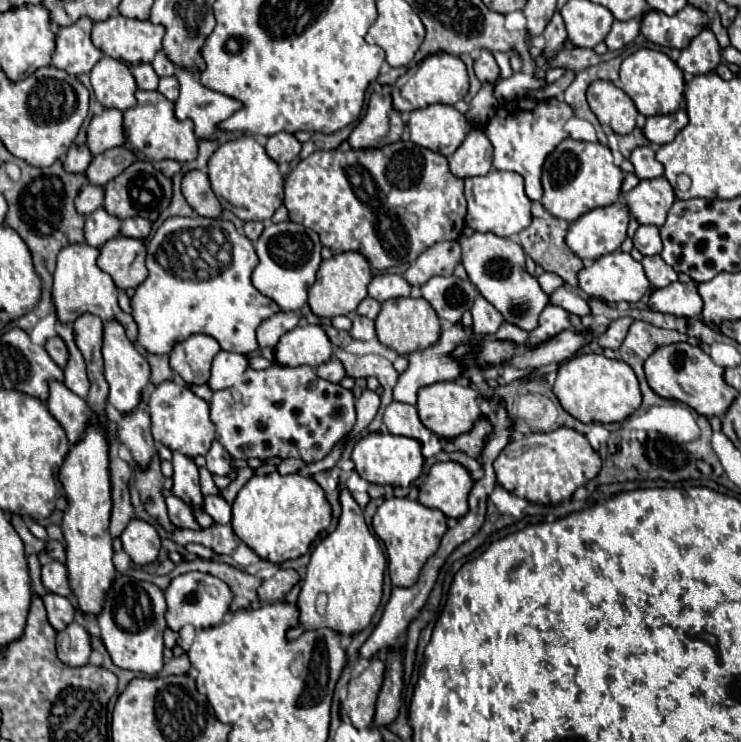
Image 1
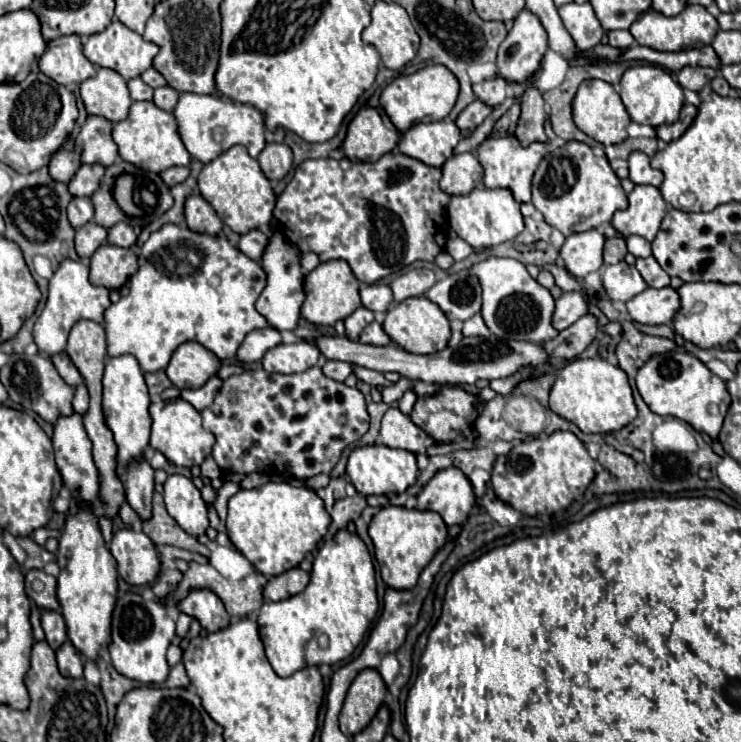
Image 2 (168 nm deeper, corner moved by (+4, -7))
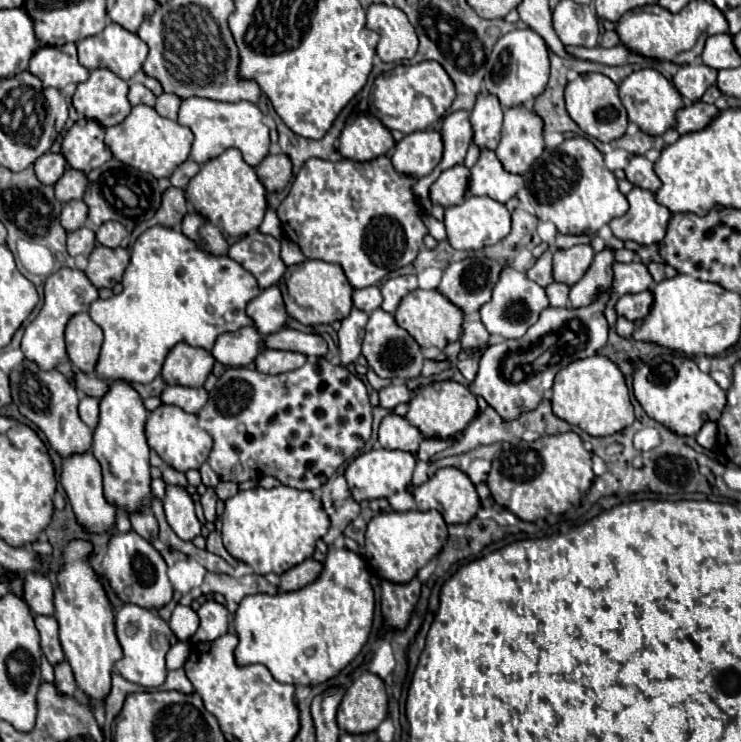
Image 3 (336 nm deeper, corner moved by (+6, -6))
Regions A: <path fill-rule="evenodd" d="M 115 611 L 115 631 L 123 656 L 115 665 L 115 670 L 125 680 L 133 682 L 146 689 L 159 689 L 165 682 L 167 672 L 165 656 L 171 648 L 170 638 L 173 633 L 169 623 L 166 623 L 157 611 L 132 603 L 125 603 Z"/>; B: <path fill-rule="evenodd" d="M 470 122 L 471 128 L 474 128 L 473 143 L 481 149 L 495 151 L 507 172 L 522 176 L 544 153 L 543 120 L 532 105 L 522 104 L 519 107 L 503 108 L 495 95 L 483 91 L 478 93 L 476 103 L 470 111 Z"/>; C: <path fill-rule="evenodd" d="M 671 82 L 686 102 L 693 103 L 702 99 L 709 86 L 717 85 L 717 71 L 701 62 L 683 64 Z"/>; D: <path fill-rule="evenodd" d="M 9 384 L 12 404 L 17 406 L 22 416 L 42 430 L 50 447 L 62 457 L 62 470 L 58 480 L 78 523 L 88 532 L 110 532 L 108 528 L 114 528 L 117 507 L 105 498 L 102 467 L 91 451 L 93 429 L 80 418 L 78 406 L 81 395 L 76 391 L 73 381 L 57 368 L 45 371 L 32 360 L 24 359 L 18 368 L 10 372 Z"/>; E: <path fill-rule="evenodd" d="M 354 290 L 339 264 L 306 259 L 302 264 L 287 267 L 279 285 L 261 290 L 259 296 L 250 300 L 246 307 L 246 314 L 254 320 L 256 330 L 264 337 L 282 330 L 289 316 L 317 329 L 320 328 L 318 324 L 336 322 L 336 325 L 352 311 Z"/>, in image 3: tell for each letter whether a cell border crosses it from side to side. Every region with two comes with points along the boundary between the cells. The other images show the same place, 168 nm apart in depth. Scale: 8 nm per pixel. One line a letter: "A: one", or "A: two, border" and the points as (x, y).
A: one
B: two, border (504, 108), (502, 110), (500, 138), (495, 150)
C: one
D: two, border (90, 451), (70, 453), (62, 457)
E: two, border (279, 285), (283, 304), (289, 315)

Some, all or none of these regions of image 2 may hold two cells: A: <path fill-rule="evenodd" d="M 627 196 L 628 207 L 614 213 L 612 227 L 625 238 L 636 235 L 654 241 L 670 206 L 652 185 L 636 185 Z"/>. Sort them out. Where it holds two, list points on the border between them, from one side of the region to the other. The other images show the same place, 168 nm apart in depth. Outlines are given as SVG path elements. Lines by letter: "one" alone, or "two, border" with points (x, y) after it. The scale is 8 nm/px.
A: one

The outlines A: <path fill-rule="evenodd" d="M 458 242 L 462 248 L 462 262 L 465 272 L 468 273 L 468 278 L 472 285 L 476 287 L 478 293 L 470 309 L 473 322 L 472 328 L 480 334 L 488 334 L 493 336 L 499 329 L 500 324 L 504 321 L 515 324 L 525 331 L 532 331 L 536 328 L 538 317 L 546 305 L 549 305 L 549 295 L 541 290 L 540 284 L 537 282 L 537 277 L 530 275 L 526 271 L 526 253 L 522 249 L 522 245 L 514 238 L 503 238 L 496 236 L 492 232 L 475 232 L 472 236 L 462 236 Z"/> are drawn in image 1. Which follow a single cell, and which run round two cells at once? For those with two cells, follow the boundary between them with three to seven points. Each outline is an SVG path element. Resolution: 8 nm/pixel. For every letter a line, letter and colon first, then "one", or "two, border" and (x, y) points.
A: two, border (478, 291), (491, 305), (504, 319)

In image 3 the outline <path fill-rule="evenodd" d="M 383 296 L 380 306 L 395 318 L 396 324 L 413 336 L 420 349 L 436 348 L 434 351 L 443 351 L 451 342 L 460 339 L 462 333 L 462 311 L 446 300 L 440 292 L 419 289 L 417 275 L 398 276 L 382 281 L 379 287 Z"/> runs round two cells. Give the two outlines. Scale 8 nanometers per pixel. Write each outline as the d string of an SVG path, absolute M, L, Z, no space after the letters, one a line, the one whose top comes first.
M408 274L408 276L398 276L382 281L379 287L383 296L383 302L380 306L382 310L394 314L398 309L400 301L406 294L419 289L417 275Z
M416 289L406 294L400 301L398 309L393 317L396 324L413 336L420 349L428 351L427 348L436 348L434 351L443 351L444 347L451 342L460 339L462 333L462 311L446 300L440 292L434 290Z

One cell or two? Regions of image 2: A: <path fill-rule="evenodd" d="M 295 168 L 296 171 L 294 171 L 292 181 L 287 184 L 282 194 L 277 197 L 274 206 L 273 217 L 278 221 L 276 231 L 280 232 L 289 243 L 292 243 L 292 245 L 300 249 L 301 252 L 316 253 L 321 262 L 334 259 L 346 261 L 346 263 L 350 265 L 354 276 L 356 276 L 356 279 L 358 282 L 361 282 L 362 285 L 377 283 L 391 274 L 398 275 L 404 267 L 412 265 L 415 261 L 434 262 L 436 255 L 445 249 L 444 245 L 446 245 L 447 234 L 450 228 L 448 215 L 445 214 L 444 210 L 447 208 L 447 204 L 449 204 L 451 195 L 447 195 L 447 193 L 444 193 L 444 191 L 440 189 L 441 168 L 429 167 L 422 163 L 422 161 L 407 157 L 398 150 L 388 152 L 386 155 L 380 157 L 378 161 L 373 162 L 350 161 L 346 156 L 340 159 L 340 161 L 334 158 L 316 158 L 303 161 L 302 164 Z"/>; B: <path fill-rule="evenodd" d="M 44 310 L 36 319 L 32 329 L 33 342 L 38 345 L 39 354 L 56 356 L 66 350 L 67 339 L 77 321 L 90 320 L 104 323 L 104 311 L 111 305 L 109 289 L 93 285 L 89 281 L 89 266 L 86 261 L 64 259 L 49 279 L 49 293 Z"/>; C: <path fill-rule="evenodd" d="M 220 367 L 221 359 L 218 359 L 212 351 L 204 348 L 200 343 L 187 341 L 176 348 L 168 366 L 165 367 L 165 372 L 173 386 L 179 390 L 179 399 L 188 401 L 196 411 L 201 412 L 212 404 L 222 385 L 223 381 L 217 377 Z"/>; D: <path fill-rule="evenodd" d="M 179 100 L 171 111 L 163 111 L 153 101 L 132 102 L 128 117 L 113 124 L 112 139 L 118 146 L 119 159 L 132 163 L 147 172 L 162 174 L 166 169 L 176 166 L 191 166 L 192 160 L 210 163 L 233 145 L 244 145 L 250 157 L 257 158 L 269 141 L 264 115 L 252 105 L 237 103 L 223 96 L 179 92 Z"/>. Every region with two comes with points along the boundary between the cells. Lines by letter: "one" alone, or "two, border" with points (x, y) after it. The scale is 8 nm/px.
A: one
B: one
C: two, border (216, 375), (214, 374), (196, 388), (181, 388), (179, 390)
D: two, border (170, 112), (173, 114), (178, 126), (183, 145), (192, 159)

